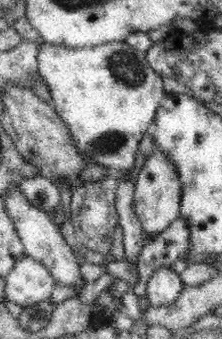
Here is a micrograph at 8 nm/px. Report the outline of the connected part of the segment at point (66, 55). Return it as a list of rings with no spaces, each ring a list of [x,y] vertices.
[[[42,41],[37,61],[39,78],[47,84],[52,96],[52,106],[70,129],[70,135],[87,164],[94,161],[99,166],[119,173],[132,170],[139,144],[150,129],[150,124],[155,121],[158,107],[165,98],[162,79],[150,66],[146,55],[132,46],[124,46],[124,41],[106,42],[88,50],[66,48]]]

